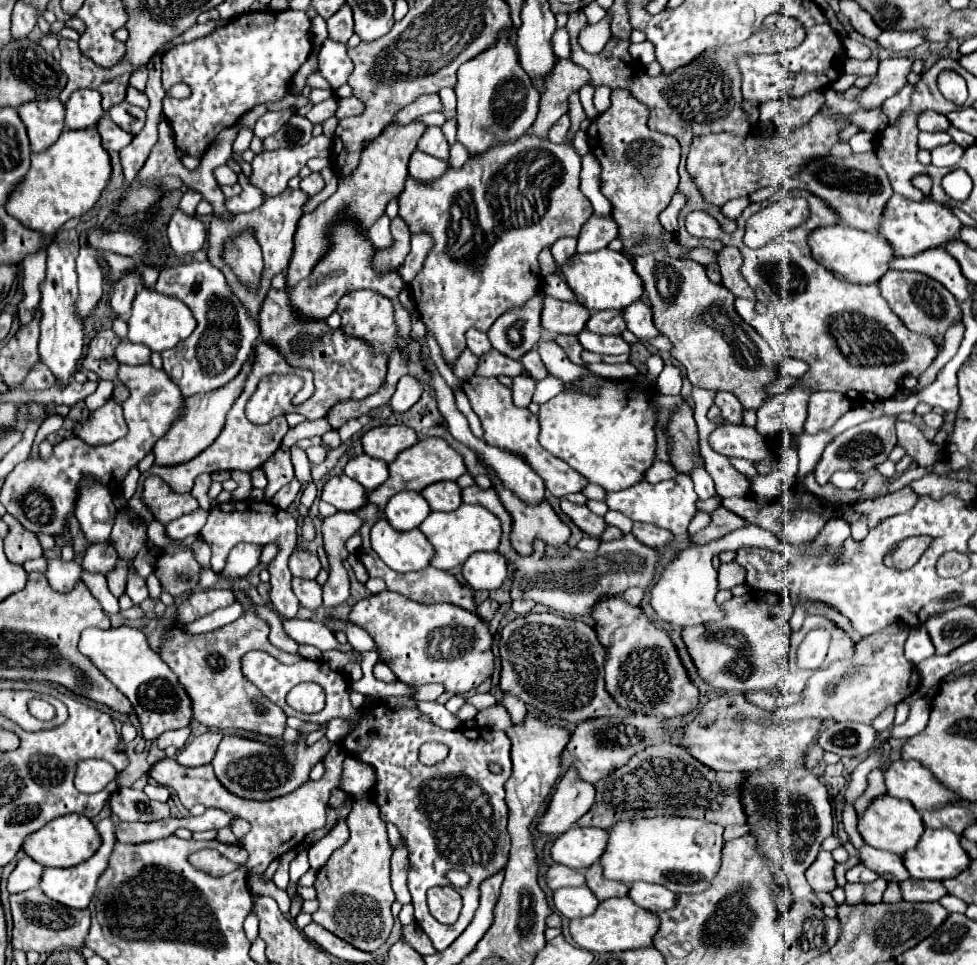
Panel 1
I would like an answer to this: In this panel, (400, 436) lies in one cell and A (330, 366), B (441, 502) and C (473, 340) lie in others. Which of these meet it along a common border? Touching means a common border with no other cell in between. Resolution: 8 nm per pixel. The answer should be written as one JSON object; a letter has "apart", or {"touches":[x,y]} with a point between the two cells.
{"A":"apart","B":"apart","C":"apart"}

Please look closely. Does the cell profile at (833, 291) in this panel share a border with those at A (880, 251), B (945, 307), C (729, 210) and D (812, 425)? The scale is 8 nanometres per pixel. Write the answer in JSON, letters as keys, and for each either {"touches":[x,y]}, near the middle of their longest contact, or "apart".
{"A":{"touches":[826,267]},"B":{"touches":[901,320]},"C":{"touches":[742,211]},"D":{"touches":[808,401]}}

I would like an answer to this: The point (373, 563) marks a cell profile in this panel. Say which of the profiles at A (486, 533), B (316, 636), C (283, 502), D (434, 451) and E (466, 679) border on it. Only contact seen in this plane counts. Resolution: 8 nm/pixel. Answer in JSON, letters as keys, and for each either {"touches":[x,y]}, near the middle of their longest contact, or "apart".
{"A":{"touches":[437,568]},"B":"apart","C":"apart","D":{"touches":[376,508]},"E":{"touches":[432,603]}}

